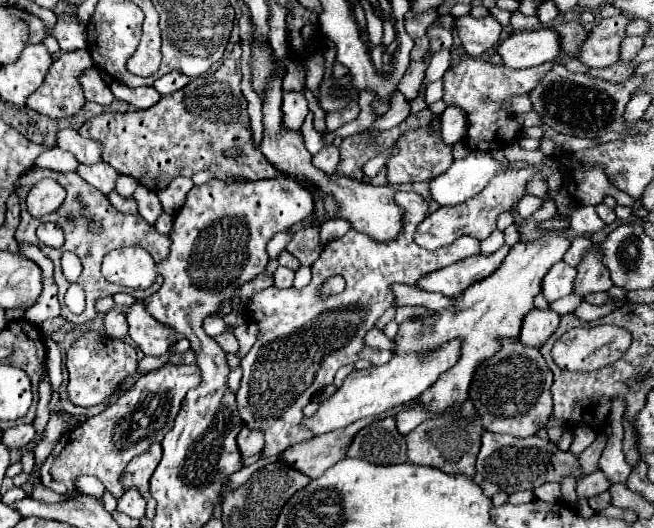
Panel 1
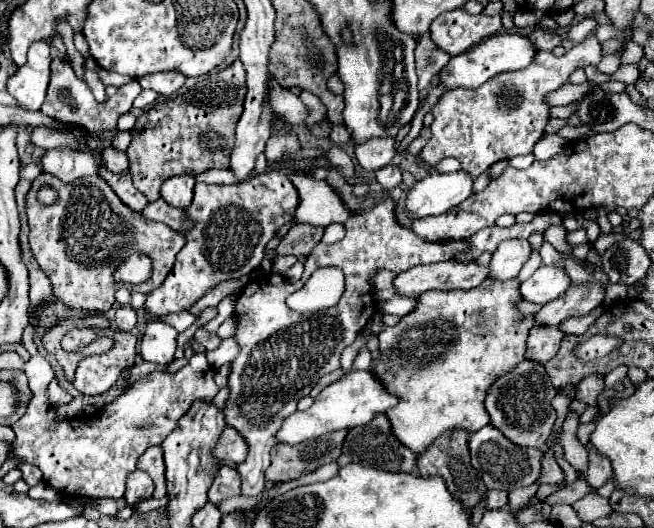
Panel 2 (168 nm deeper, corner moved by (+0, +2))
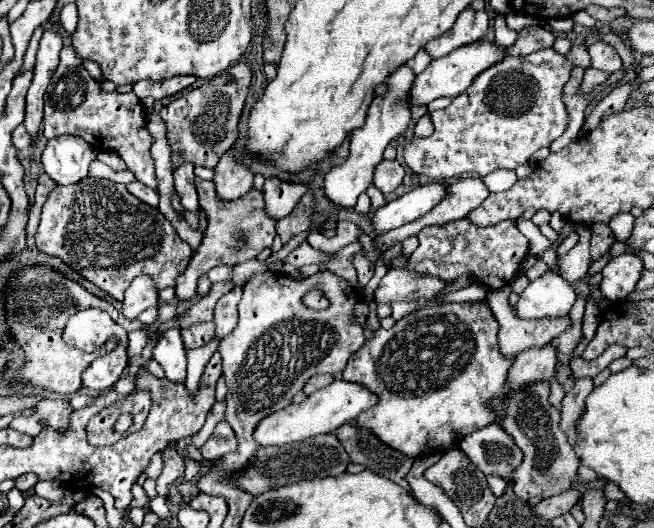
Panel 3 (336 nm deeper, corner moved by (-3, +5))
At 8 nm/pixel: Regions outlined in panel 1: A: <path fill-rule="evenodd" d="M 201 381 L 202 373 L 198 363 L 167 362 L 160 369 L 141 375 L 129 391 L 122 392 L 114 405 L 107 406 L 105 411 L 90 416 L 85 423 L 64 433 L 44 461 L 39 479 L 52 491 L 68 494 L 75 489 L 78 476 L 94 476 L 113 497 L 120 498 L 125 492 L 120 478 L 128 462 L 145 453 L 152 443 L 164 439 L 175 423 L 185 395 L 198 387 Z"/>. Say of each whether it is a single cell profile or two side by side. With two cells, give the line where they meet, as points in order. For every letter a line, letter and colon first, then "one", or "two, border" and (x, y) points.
A: one

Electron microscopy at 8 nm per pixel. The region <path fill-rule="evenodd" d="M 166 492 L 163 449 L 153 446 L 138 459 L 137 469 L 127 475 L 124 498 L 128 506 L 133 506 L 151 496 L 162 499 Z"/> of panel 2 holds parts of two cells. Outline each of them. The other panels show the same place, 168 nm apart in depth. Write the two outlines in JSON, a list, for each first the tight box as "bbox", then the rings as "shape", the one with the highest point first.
[{"bbox":[137,446,167,499],"shape":[[[153,446],[147,449],[141,455],[137,462],[137,468],[147,471],[153,480],[154,499],[162,499],[167,492],[167,485],[165,484],[165,464],[164,453],[161,446]]]},{"bbox":[124,469,155,506],"shape":[[[135,469],[127,475],[126,490],[124,498],[128,506],[153,496],[155,486],[147,471]]]}]

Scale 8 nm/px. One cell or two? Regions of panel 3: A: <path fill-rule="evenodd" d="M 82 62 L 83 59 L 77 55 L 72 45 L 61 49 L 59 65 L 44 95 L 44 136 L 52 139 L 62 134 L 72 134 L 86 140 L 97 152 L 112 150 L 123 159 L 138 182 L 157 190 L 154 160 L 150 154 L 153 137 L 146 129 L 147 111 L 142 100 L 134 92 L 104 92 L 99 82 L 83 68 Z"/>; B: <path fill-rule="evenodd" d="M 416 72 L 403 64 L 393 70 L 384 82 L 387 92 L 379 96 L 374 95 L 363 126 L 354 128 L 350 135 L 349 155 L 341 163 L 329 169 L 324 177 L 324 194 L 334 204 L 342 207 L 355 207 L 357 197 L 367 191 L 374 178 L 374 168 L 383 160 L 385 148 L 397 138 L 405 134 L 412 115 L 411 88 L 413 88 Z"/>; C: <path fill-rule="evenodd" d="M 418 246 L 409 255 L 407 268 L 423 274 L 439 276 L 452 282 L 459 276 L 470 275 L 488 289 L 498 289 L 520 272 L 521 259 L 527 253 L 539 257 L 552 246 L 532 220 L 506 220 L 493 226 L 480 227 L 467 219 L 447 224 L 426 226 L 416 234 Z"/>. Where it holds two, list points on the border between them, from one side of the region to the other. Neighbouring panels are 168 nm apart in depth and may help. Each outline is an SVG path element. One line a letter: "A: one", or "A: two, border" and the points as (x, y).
A: one
B: one
C: two, border (516, 221), (516, 226), (528, 242), (528, 252)

